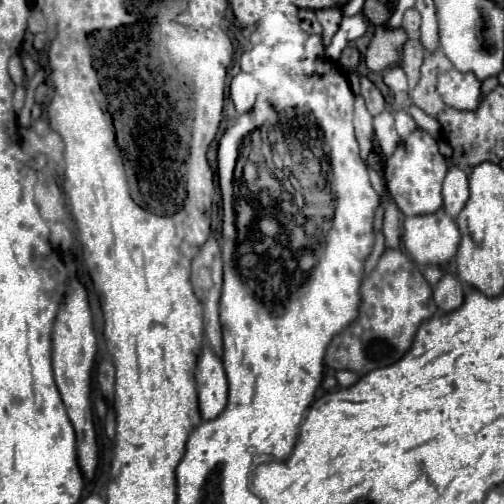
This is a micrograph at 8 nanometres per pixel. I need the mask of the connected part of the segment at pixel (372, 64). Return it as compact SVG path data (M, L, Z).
M380 28L376 30L364 58L366 58L366 66L372 72L382 72L390 66L394 66L402 54L402 48L408 40L408 34L404 32L404 28L398 30L386 30Z

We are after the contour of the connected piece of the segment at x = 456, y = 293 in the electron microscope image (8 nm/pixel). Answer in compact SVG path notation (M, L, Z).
M446 274L440 282L438 282L438 290L434 288L434 302L442 312L454 312L454 308L460 308L464 300L464 288L462 282L452 276Z

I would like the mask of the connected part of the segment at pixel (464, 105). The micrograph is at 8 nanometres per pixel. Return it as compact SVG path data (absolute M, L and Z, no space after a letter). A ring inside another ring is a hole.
M448 70L438 76L438 94L442 96L442 100L448 106L452 106L456 110L474 110L482 102L482 82L472 72L464 74L458 70Z

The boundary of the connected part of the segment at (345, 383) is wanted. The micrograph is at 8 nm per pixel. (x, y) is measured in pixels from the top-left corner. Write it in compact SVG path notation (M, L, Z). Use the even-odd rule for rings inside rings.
M340 370L340 372L336 372L336 380L342 388L350 388L360 380L360 376L356 372L350 372L350 370Z

